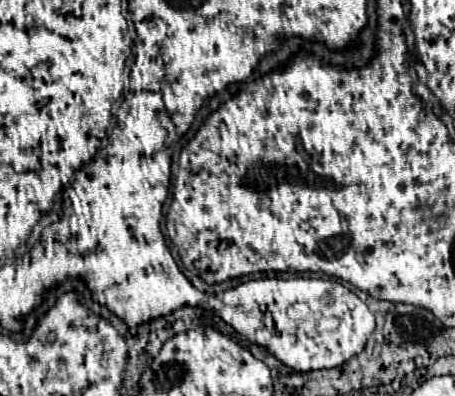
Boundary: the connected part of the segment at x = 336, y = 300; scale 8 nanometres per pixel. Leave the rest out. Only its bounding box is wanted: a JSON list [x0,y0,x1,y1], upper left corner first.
[221,279,375,371]

